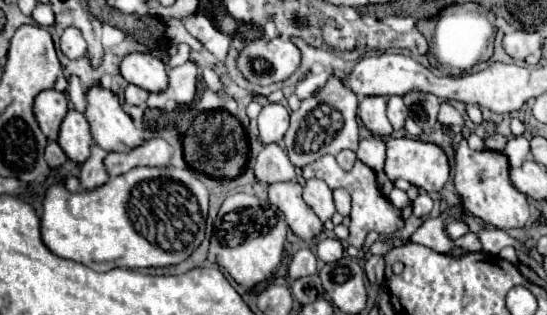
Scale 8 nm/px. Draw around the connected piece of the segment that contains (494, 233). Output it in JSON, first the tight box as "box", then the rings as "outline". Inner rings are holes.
{"box":[478,227,530,255],"outline":[[[486,227],[484,231],[478,233],[478,237],[480,237],[480,241],[482,241],[484,251],[486,251],[486,253],[492,253],[492,255],[498,255],[500,249],[504,249],[504,247],[508,247],[508,245],[512,245],[516,251],[530,253],[530,249],[528,249],[524,243],[520,243],[520,241],[514,239],[514,237],[510,237],[510,235],[508,235],[506,231],[502,231],[502,229]]]}

